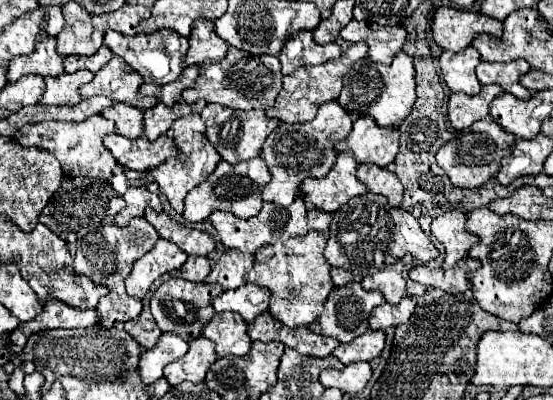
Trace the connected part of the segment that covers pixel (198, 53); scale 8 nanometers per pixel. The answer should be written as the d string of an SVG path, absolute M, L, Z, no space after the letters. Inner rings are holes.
M197 19L191 27L189 49L183 65L199 65L203 61L221 61L229 45L213 31L213 21Z

